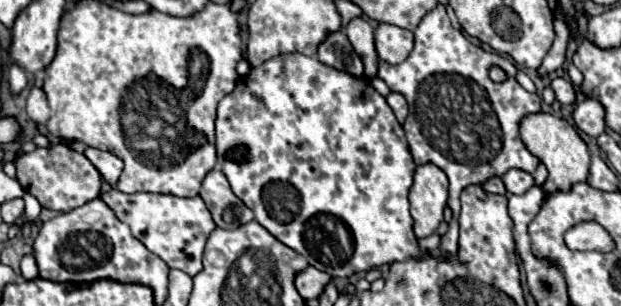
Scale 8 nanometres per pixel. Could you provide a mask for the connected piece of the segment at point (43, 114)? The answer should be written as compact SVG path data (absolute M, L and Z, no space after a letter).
M33 87L31 93L29 93L29 99L27 99L27 115L35 121L35 123L41 123L45 125L51 117L51 109L49 109L49 103L47 103L47 97L41 89Z

